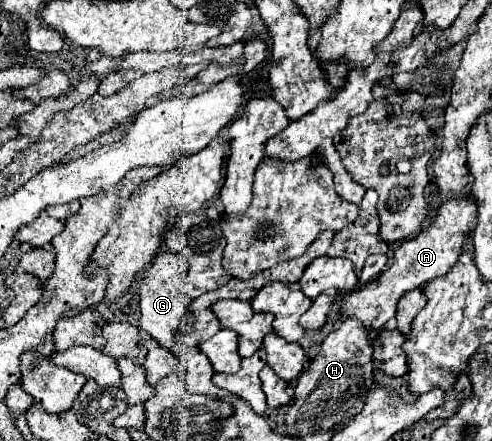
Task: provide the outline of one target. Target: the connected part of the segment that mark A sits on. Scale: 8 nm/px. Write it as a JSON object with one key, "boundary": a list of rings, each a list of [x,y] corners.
{"boundary":[[[472,194],[460,198],[448,198],[446,202],[440,204],[436,216],[432,216],[432,222],[424,226],[416,238],[410,238],[398,246],[392,262],[376,280],[364,284],[362,288],[342,298],[338,314],[360,320],[364,328],[368,328],[370,332],[380,332],[384,324],[396,314],[398,298],[404,292],[446,274],[456,264],[456,258],[462,252],[462,246],[470,238],[474,228],[476,228],[476,198]]]}

